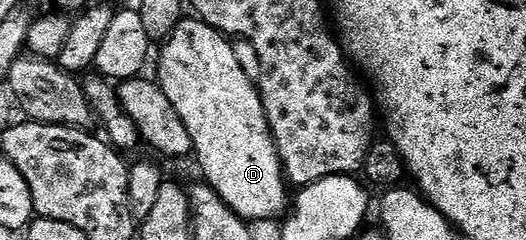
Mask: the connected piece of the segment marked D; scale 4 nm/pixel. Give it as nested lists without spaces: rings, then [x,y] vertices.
[[[194,16],[183,17],[178,26],[170,34],[170,37],[161,43],[162,51],[158,54],[158,78],[156,77],[156,85],[162,91],[162,97],[170,103],[170,107],[180,116],[180,120],[184,124],[184,128],[190,137],[190,144],[193,153],[198,153],[198,166],[202,169],[205,185],[211,190],[217,192],[218,196],[224,200],[224,204],[228,204],[228,208],[232,208],[232,212],[236,212],[238,217],[243,220],[249,220],[251,223],[258,222],[261,218],[274,218],[285,215],[288,210],[288,198],[286,202],[286,190],[284,185],[284,175],[282,172],[282,161],[278,158],[278,149],[274,146],[274,139],[270,136],[270,125],[266,123],[266,113],[262,107],[262,95],[259,94],[257,85],[248,75],[242,71],[242,66],[238,63],[238,58],[234,55],[234,50],[229,46],[227,39],[219,30],[209,26],[207,22],[199,20]]]

